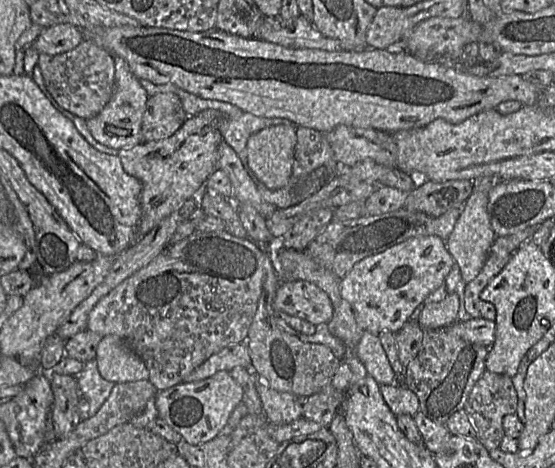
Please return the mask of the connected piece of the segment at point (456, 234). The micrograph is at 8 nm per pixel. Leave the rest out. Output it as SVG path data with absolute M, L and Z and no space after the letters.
M483 177L477 180L473 193L464 203L462 214L445 241L449 253L460 268L462 280L465 283L472 281L480 273L497 237L488 213L489 192L496 182L497 179L493 177Z

